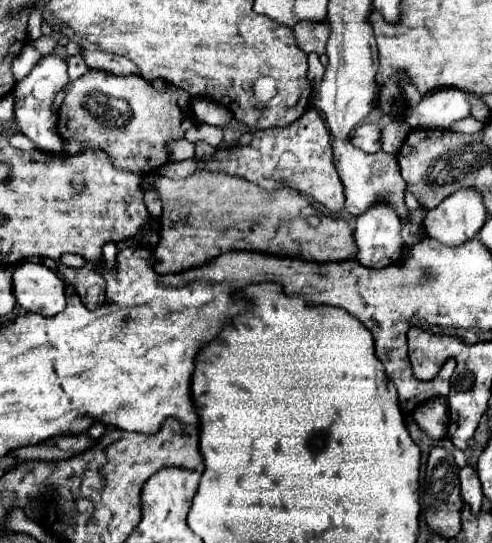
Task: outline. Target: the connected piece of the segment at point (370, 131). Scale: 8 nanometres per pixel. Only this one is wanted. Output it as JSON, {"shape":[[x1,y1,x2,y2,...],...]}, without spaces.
{"shape":[[361,124,353,132,353,144,369,154,381,150,381,128,377,124]]}

